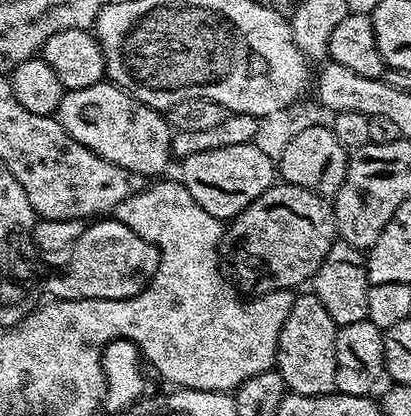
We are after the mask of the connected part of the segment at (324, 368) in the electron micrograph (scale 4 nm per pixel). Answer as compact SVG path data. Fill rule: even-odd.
M295 295L292 310L288 310L288 318L282 323L276 357L276 371L290 392L301 396L327 396L335 391L338 330L339 325L328 318L328 310L324 310L318 296Z

